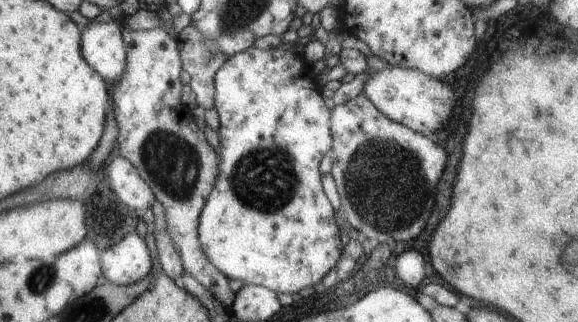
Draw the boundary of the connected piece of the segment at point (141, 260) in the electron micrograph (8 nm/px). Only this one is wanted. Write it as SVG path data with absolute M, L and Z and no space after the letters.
M136 231L126 234L111 248L101 250L101 274L111 284L135 284L149 276L151 269L151 254L145 239Z

